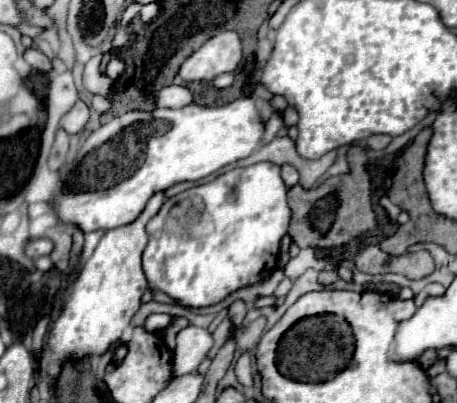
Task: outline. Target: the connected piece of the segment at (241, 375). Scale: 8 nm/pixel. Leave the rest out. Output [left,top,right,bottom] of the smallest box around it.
[235,351,253,387]

